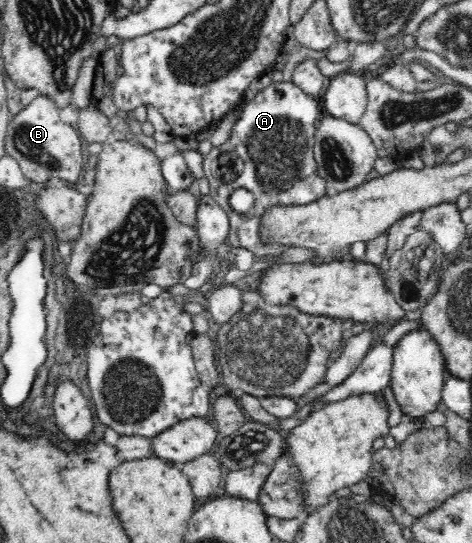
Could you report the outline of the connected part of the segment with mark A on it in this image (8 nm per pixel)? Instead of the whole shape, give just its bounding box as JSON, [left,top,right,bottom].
[203,81,326,257]

